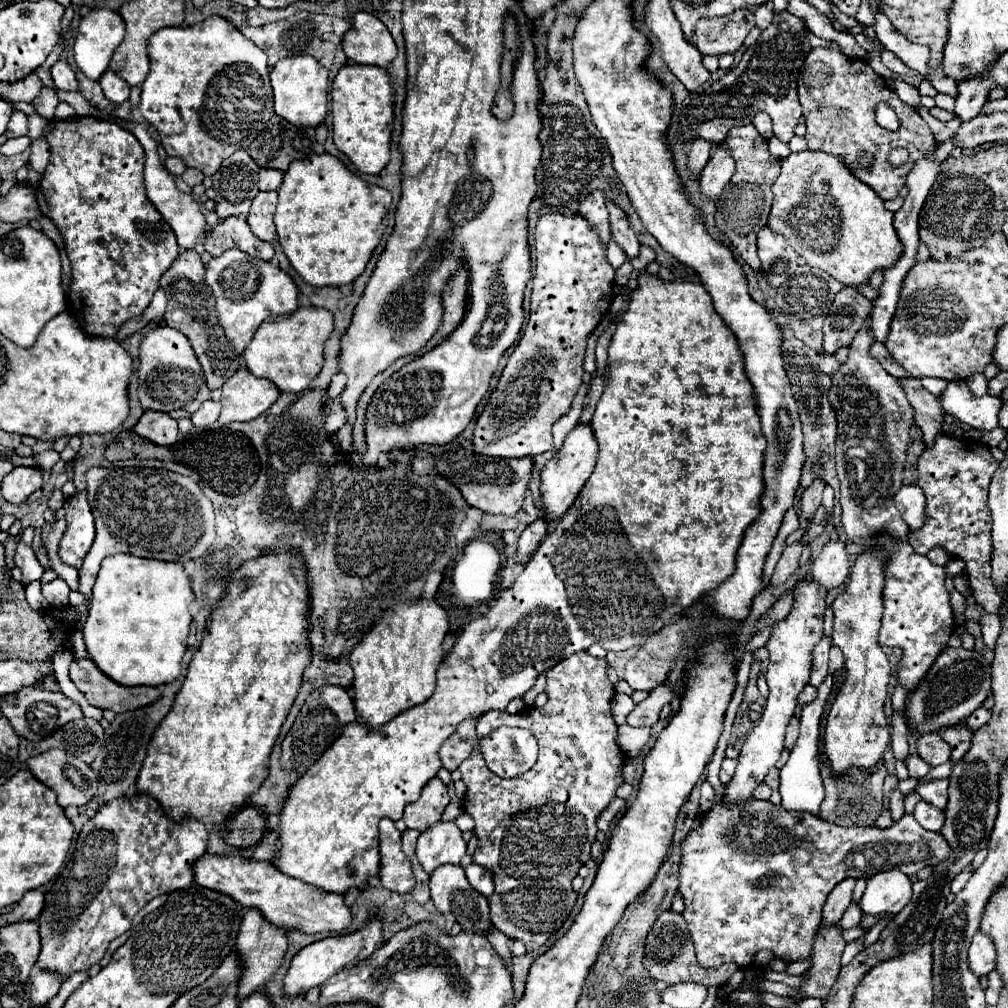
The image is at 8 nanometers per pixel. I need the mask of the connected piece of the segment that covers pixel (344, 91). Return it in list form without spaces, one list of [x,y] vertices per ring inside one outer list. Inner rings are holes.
[[[343,66],[331,88],[333,142],[363,174],[379,174],[391,160],[391,128],[393,128],[393,88],[391,76],[379,66]]]

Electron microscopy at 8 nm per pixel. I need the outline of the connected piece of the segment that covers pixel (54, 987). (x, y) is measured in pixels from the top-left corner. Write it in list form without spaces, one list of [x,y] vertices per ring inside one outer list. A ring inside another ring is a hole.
[[[37,972],[31,982],[31,1002],[33,1006],[47,1004],[61,988],[63,976],[55,976],[55,972]]]

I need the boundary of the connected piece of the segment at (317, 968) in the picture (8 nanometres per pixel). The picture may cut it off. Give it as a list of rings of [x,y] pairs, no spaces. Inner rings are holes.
[[[375,914],[369,918],[369,922],[351,934],[345,936],[333,936],[333,938],[323,938],[317,940],[309,946],[305,946],[303,950],[299,950],[291,962],[291,968],[285,976],[285,994],[289,998],[293,996],[303,996],[309,988],[313,986],[321,986],[325,980],[329,980],[331,976],[335,976],[339,970],[353,966],[355,962],[367,960],[373,950],[383,942],[383,928],[381,928],[381,918]]]

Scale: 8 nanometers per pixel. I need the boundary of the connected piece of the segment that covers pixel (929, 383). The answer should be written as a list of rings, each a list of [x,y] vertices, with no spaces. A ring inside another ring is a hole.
[[[921,378],[921,384],[935,396],[941,396],[943,386],[947,386],[947,382],[941,380],[941,378]]]

